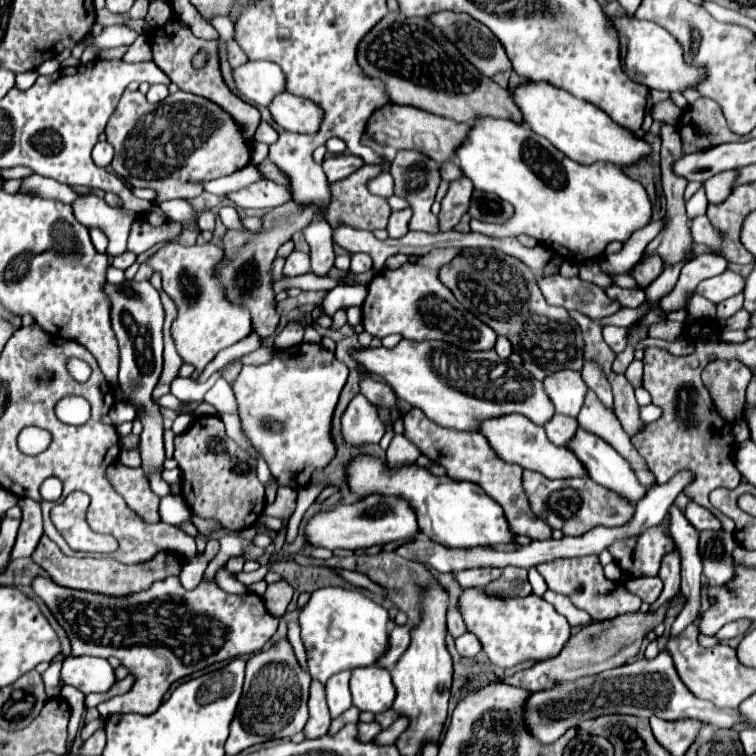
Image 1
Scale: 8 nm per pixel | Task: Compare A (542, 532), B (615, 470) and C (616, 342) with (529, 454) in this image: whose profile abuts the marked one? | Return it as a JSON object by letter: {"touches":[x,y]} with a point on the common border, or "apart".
{"A":{"touches":[496,453]},"B":{"touches":[577,459]},"C":"apart"}

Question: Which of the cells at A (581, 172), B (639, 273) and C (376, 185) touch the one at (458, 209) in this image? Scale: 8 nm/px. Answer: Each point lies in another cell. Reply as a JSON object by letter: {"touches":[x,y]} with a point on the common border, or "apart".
{"A":{"touches":[470,180]},"B":"apart","C":"apart"}

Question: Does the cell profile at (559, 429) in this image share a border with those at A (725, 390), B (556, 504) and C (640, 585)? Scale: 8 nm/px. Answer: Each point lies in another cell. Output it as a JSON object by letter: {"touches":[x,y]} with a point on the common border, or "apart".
{"A":"apart","B":"apart","C":"apart"}

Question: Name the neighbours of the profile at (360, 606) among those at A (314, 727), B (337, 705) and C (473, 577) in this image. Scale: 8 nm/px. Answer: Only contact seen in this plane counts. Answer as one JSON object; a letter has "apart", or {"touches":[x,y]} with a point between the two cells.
{"A":{"touches":[318,681]},"B":{"touches":[336,673]},"C":"apart"}

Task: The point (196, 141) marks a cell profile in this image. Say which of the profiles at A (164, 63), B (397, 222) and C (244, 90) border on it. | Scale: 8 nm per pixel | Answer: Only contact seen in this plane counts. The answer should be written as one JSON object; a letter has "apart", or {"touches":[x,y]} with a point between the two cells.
{"A":{"touches":[220,108]},"B":"apart","C":"apart"}

